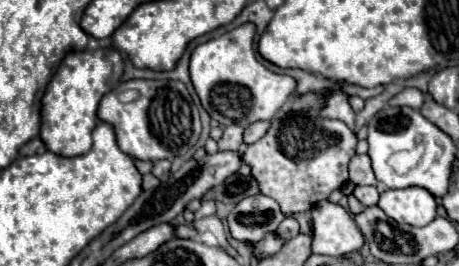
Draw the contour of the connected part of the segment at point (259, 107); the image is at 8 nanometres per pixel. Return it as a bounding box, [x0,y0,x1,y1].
[190,23,296,127]

